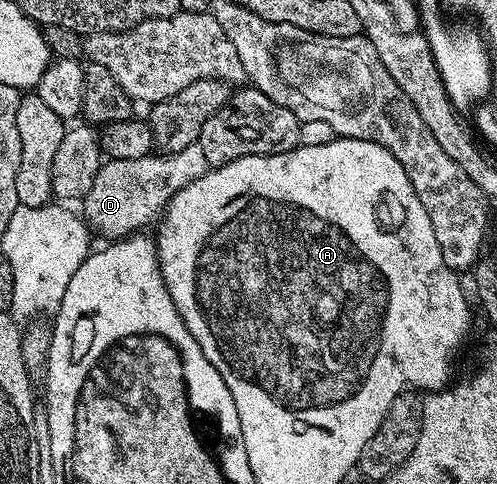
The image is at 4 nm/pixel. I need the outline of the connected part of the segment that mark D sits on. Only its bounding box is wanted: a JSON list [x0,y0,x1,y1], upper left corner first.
[81,144,211,240]

